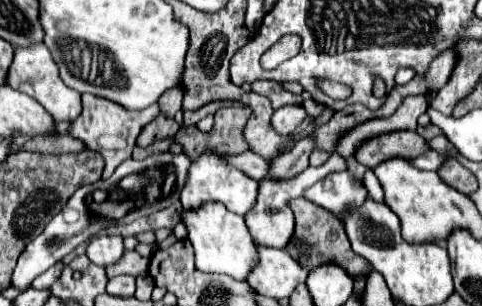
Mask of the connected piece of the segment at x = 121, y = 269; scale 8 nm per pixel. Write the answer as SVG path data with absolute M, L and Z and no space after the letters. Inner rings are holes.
M125 251L125 255L115 265L107 267L107 277L119 275L119 273L139 275L139 273L147 273L147 267L149 267L149 259L141 257L137 251Z

